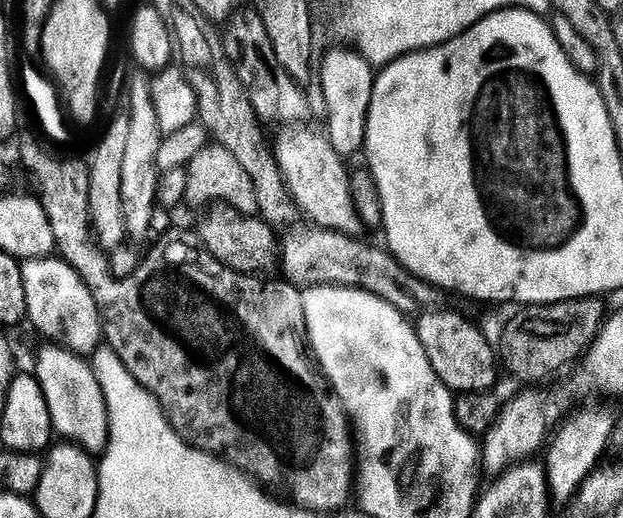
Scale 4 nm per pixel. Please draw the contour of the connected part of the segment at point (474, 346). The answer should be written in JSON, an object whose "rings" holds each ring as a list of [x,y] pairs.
{"rings":[[[426,310],[417,317],[416,331],[418,341],[426,352],[432,370],[442,379],[451,393],[485,393],[493,389],[498,380],[500,360],[495,345],[486,340],[486,336],[477,323],[465,320],[458,312]]]}

